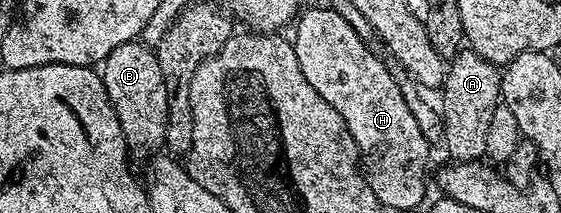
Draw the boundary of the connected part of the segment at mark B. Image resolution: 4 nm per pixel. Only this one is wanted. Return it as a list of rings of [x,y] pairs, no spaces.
[[[134,40],[119,44],[115,52],[106,56],[99,70],[107,96],[115,108],[115,116],[119,116],[119,128],[123,128],[129,157],[134,163],[144,163],[151,152],[160,151],[167,136],[167,84],[163,84],[163,72],[156,53],[143,43]]]

